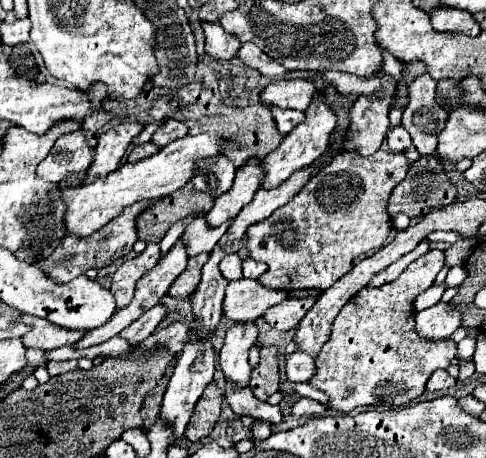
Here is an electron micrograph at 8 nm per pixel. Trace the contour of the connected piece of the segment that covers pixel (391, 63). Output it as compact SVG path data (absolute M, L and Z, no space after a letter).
M379 49L381 51L381 55L383 55L383 67L381 67L381 71L383 73L391 73L395 79L401 79L401 63L393 57L393 55L389 55L389 51L387 49Z

